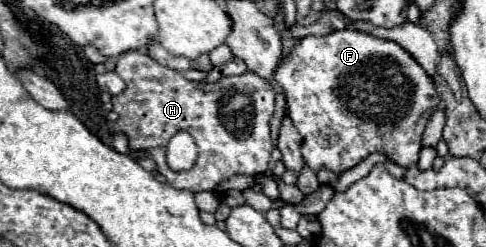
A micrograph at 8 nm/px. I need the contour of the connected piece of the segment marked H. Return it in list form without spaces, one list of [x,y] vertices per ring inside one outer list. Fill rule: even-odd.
[[[127,51],[121,55],[115,73],[121,75],[127,87],[111,99],[113,111],[119,113],[119,121],[111,125],[111,131],[123,131],[129,137],[131,151],[149,151],[157,163],[157,171],[165,175],[171,187],[203,193],[215,191],[233,175],[255,177],[267,171],[271,159],[269,119],[275,111],[275,91],[259,75],[247,71],[205,87],[157,63],[147,51]],[[179,131],[187,131],[199,147],[197,163],[181,173],[171,171],[165,161],[165,147]]]

